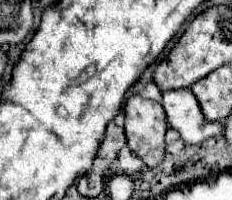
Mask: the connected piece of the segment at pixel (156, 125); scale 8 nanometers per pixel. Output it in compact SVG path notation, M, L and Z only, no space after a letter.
M131 95L125 103L125 135L131 151L149 167L163 161L167 119L157 101Z

